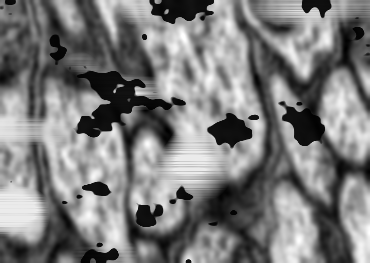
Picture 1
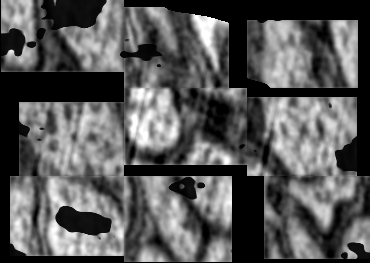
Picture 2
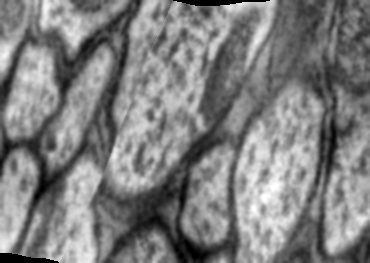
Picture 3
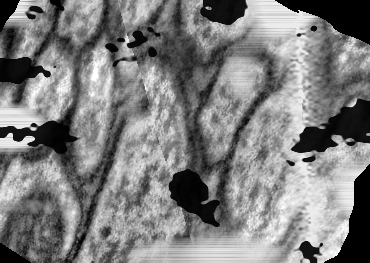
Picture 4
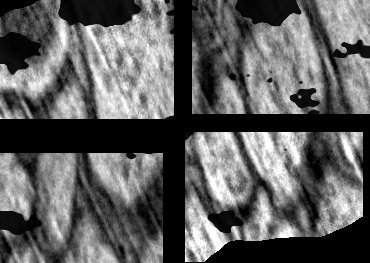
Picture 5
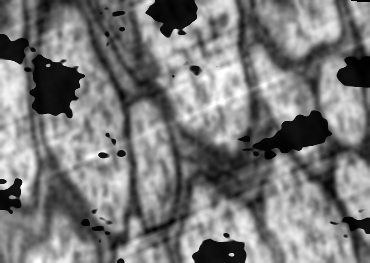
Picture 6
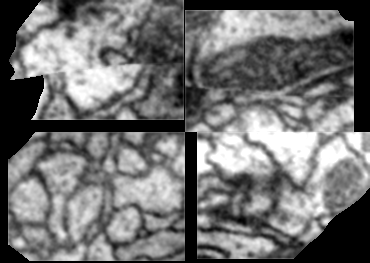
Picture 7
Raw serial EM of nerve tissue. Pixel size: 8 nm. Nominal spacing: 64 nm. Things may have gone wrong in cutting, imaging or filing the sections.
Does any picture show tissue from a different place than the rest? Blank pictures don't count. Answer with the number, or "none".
7

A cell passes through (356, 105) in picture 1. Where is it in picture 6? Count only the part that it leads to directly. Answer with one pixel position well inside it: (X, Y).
(339, 90)

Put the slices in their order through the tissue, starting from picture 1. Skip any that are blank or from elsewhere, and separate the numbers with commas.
1, 2, 3, 4, 5, 6

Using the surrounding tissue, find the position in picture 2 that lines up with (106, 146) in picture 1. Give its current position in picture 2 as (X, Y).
(111, 246)

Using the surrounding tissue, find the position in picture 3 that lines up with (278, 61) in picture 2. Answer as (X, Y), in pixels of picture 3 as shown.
(77, 254)

